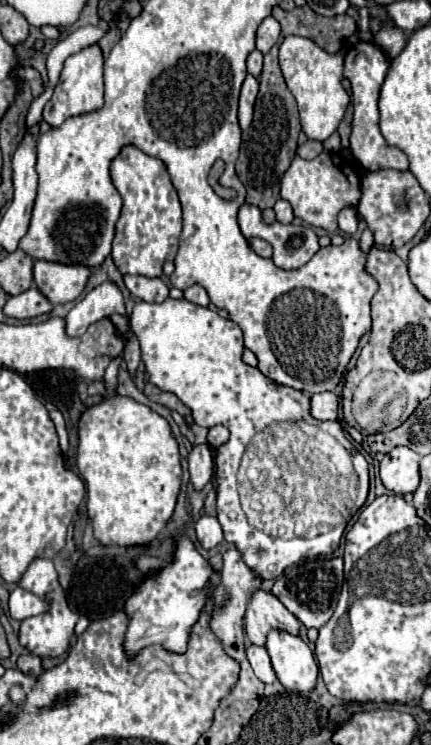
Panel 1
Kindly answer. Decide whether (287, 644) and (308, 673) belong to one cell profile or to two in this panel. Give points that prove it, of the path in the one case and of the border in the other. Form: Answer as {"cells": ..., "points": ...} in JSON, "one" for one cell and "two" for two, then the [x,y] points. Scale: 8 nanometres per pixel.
{"cells":"one","points":[[294,657],[306,670]]}

